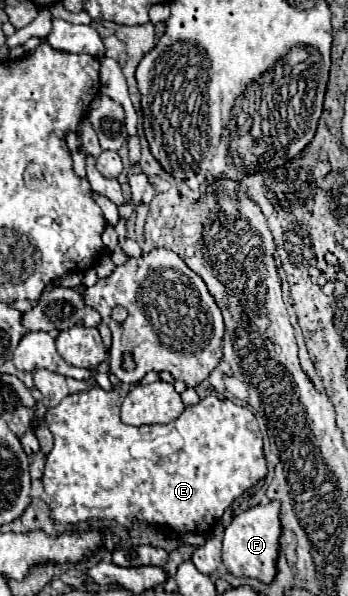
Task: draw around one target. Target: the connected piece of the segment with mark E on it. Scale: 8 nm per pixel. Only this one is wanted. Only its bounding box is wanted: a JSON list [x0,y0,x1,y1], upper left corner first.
[43,388,265,534]

